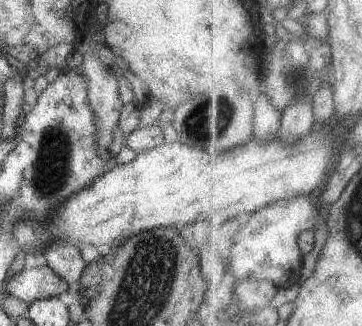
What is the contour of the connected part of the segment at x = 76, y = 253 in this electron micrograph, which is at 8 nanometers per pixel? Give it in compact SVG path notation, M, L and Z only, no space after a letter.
M52 242L47 244L43 255L47 266L67 284L82 279L86 264L80 254L81 250L66 242Z

